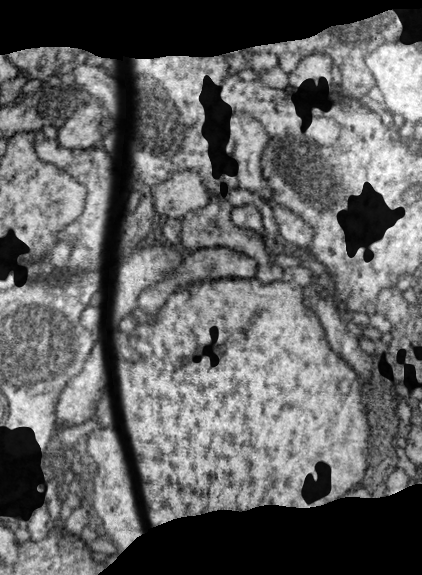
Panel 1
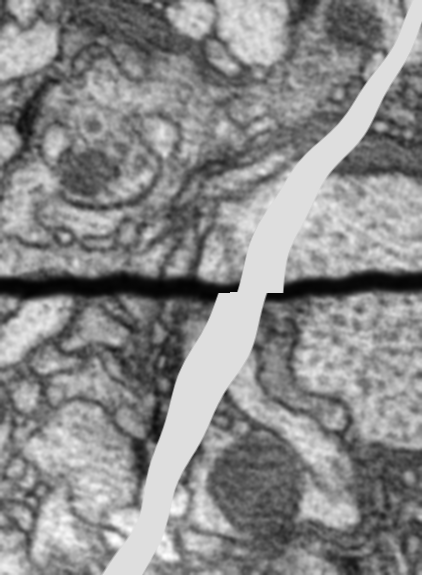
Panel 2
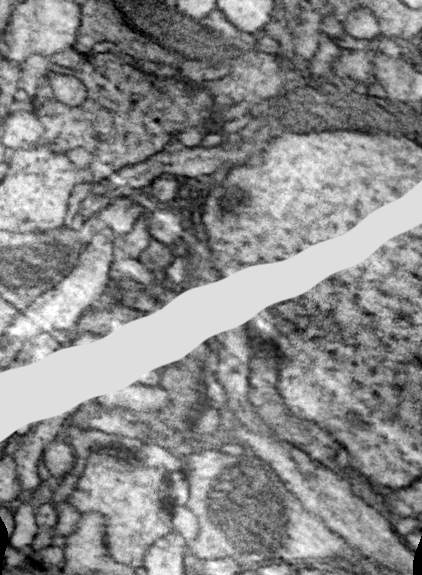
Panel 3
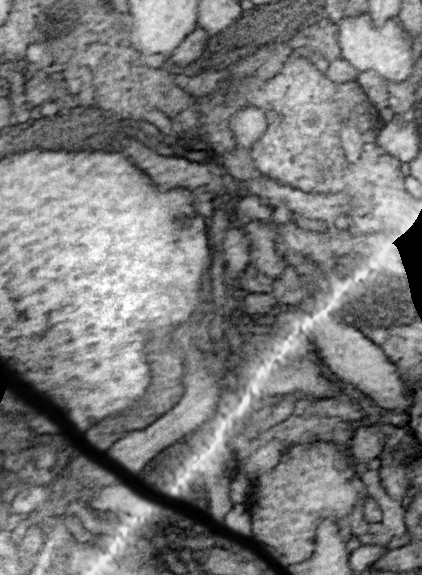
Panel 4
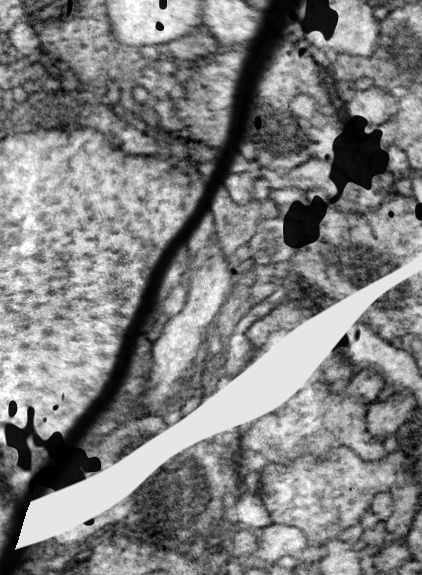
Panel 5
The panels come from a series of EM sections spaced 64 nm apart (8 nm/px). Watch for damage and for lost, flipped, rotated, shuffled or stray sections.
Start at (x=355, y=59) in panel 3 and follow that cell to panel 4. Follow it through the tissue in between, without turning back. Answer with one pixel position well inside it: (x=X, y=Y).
(x=38, y=90)

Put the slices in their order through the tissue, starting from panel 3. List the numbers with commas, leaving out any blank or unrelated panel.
3, 4, 2, 1, 5

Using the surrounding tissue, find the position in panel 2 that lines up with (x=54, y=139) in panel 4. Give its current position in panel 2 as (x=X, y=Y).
(x=378, y=160)

